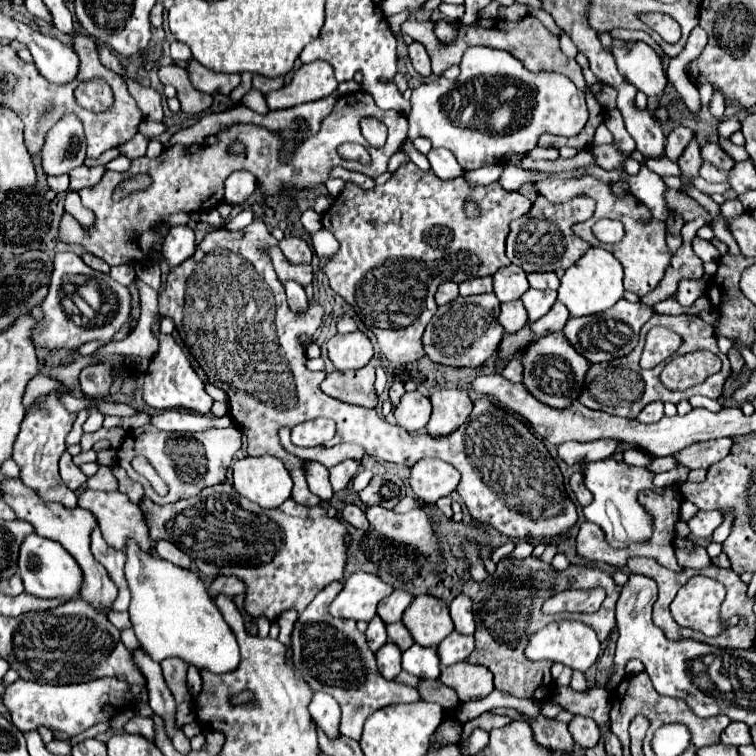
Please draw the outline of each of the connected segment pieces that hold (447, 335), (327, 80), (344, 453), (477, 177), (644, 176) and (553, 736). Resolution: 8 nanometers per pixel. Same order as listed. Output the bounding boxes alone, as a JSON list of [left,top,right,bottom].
[[423,293,505,367],[265,61,339,111],[279,427,364,468],[465,163,504,185],[627,165,669,221],[521,713,575,753]]

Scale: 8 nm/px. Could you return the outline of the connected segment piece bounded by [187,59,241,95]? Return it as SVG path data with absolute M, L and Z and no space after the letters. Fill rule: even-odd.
M189 61L189 67L187 67L187 71L189 71L189 77L191 77L191 83L195 85L195 89L197 91L201 91L201 93L209 93L209 95L213 95L213 93L223 93L223 95L229 95L231 93L231 79L235 81L235 87L239 85L239 81L241 81L241 75L239 73L213 73L213 71L209 71L209 69L203 69L197 61Z

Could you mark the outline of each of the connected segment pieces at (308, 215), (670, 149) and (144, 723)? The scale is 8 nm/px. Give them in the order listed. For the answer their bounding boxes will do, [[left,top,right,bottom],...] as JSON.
[[301,209,322,233],[665,127,693,161],[123,715,153,741]]

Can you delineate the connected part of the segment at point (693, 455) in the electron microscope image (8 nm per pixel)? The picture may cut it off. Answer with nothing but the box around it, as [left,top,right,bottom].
[673,439,731,469]

